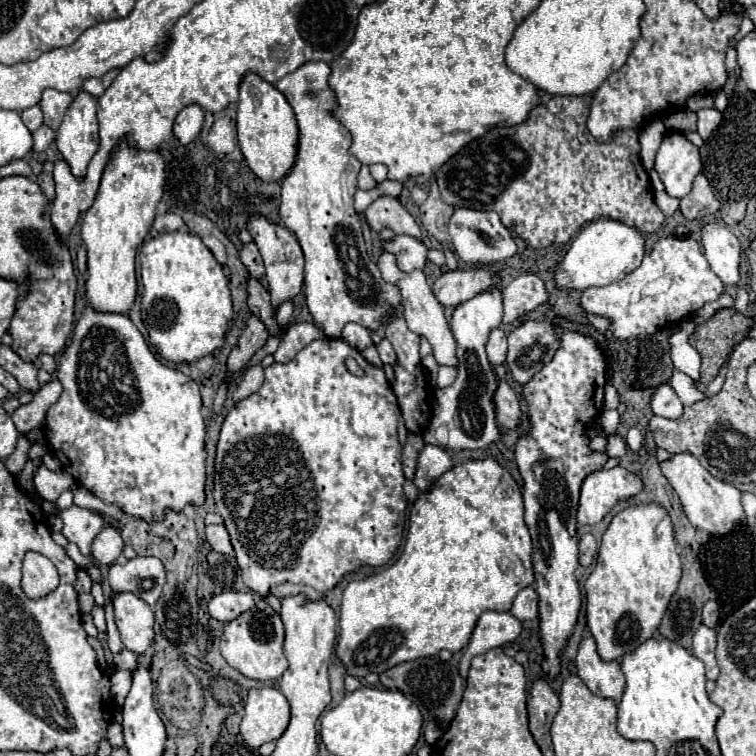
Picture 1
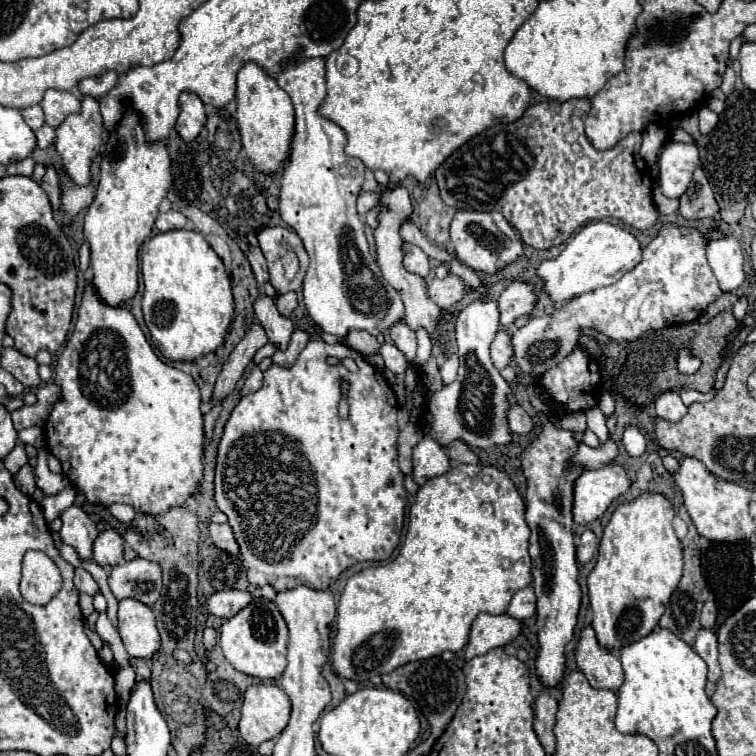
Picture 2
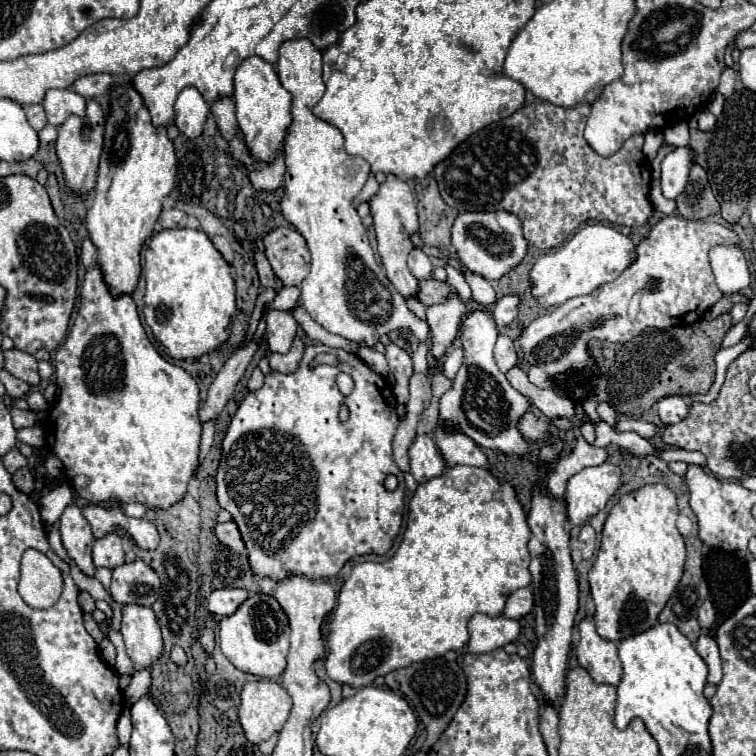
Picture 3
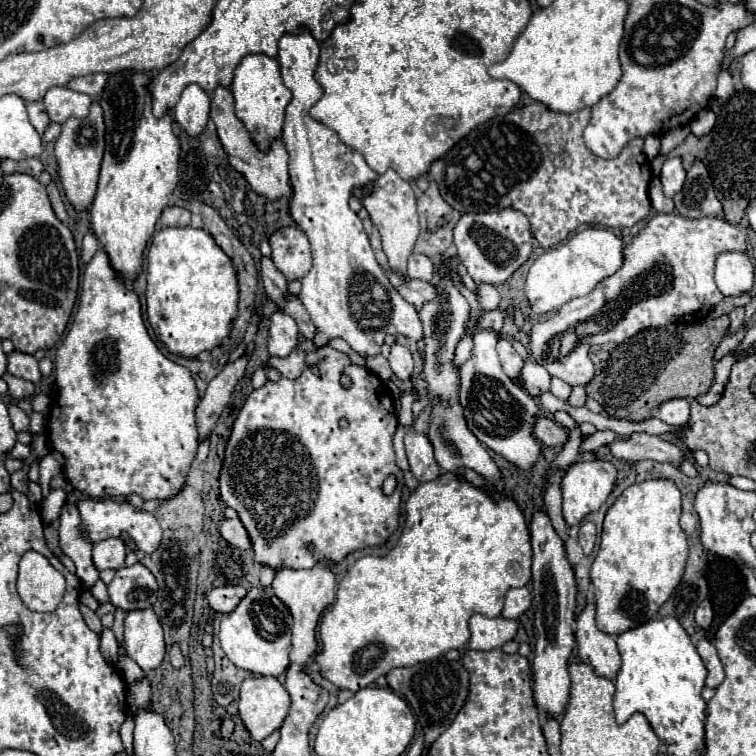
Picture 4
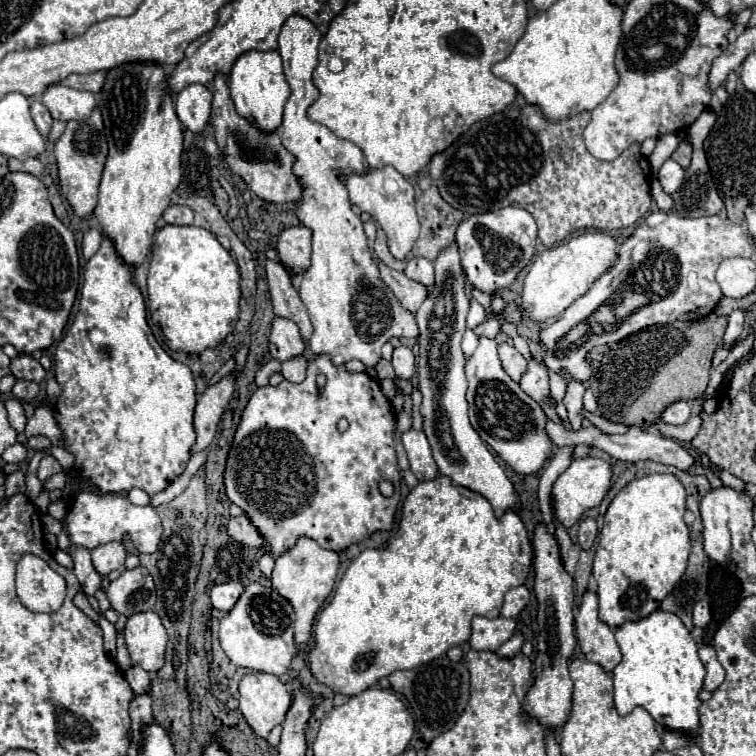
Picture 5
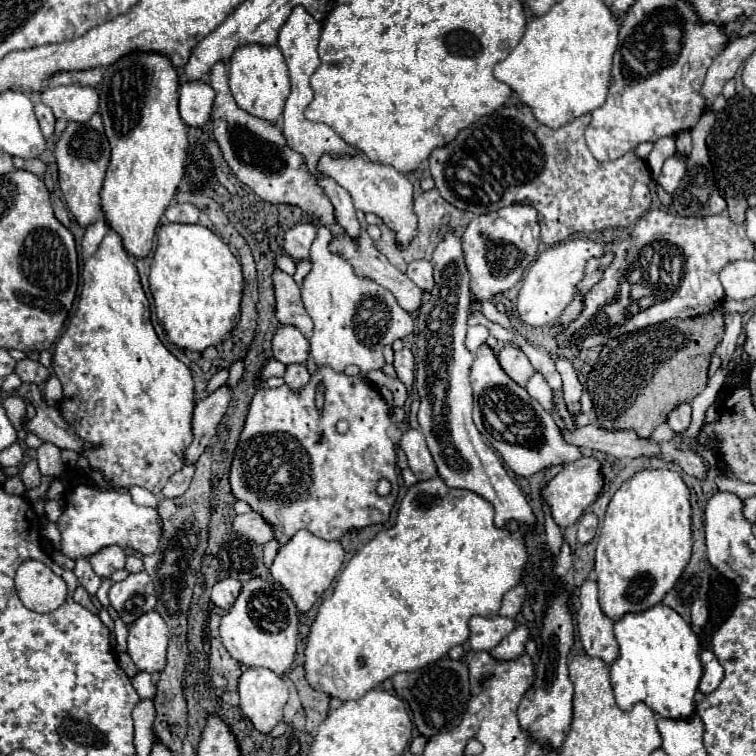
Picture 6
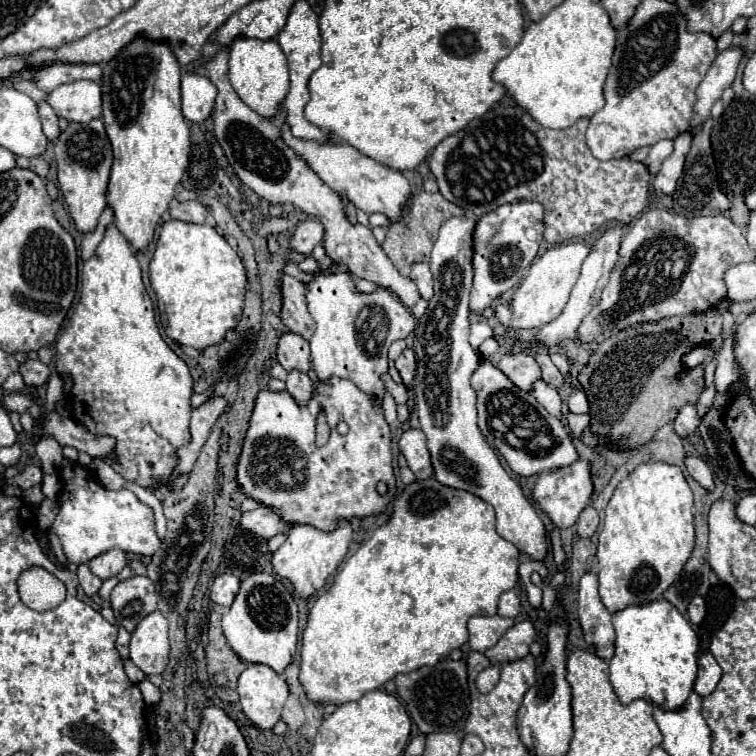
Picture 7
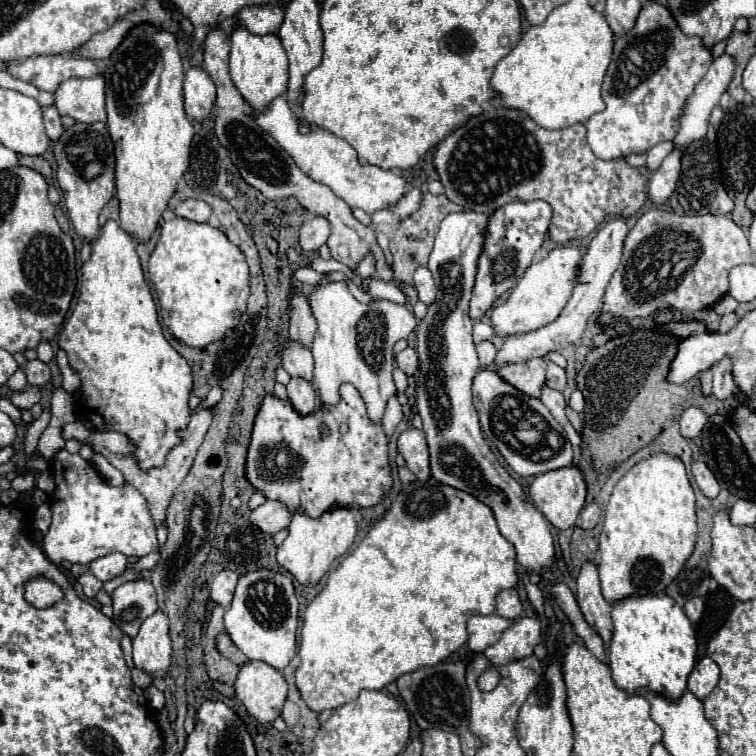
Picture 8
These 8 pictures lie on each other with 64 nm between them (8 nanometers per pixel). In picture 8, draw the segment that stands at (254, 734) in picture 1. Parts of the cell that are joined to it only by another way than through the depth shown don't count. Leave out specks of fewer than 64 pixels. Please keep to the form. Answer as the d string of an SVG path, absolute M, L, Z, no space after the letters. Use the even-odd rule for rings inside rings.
M248 660L240 666L234 690L236 698L260 724L272 724L282 710L288 686L284 676L270 664Z

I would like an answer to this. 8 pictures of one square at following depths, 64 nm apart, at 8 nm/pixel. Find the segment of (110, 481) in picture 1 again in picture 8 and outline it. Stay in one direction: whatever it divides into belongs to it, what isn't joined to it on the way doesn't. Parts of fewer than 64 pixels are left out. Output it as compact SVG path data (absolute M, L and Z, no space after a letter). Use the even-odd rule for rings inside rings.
M108 220L102 226L98 240L92 244L92 256L82 266L78 304L58 336L58 346L68 354L70 366L80 374L82 398L78 400L78 408L84 412L84 418L88 418L100 432L126 432L126 436L138 444L138 464L142 464L142 468L162 464L166 452L178 444L178 428L184 428L190 422L188 394L192 390L192 374L188 362L162 334L156 304L136 254L136 242L116 220Z

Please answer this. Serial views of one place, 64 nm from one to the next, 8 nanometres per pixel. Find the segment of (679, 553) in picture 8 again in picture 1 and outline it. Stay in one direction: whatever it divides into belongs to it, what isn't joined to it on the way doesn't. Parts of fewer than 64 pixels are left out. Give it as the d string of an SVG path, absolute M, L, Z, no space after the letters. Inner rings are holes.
M638 504L620 510L606 528L598 552L598 564L586 580L588 626L602 660L618 660L630 648L656 634L658 624L678 588L682 574L676 552L670 514L660 504ZM624 620L638 620L638 630L628 630Z

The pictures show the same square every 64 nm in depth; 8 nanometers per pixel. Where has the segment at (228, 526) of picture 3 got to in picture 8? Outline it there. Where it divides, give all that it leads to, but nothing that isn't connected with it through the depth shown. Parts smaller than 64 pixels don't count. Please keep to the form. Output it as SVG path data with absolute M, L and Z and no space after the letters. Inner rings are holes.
M268 500L266 504L252 510L250 520L254 520L254 524L258 524L258 528L262 528L264 532L276 534L290 524L292 514L290 514L290 508L284 502Z

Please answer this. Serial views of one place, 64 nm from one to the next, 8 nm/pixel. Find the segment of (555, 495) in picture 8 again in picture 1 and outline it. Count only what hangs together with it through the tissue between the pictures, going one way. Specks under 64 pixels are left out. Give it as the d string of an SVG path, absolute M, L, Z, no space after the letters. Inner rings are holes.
M600 468L588 474L580 488L578 516L580 524L598 524L618 500L630 498L642 490L642 480L632 476L626 468Z

